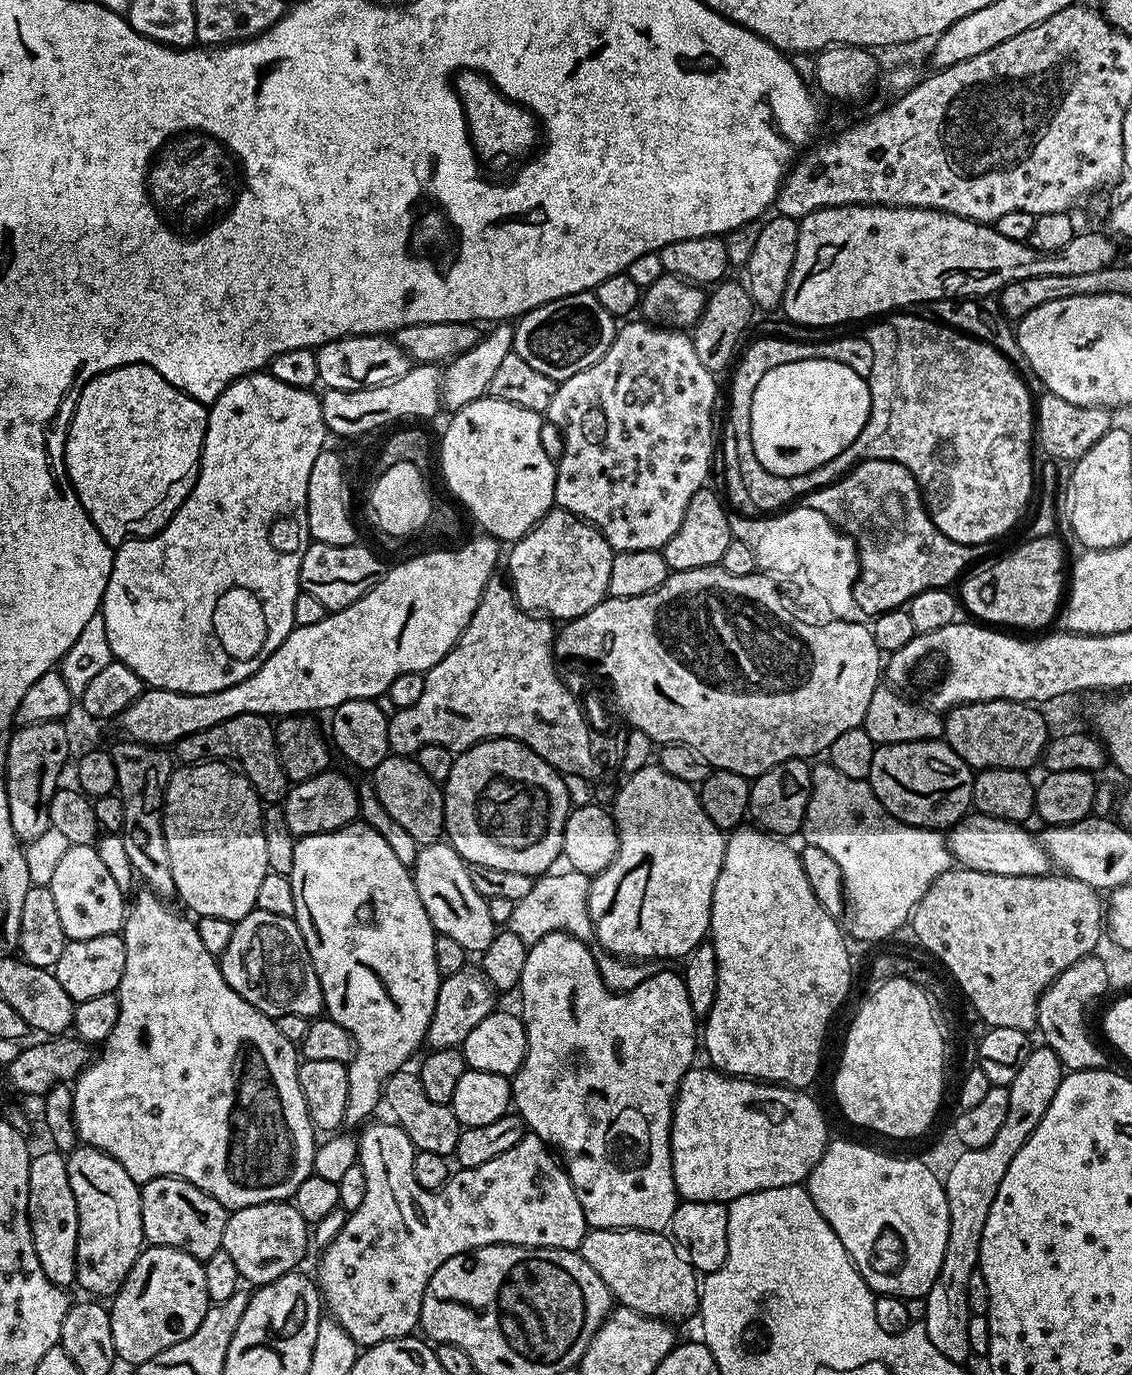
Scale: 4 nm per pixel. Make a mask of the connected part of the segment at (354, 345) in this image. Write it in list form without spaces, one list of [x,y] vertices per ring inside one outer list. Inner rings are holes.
[[[388,334],[374,336],[343,336],[315,349],[318,358],[318,381],[325,389],[366,390],[398,382],[414,366],[408,355]]]

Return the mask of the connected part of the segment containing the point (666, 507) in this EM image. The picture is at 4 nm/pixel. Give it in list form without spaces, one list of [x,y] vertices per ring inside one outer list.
[[[632,318],[627,322],[621,323],[616,330],[614,342],[610,342],[610,346],[606,350],[606,354],[602,354],[602,358],[598,358],[598,362],[594,362],[594,366],[590,366],[586,370],[582,370],[578,374],[574,374],[570,378],[559,381],[556,385],[556,393],[554,398],[550,398],[550,406],[546,413],[546,420],[553,424],[556,428],[564,431],[564,449],[560,452],[560,460],[555,461],[556,466],[556,498],[555,507],[565,508],[570,514],[574,514],[578,518],[582,518],[588,524],[594,524],[603,532],[606,542],[610,542],[613,553],[629,552],[630,550],[663,550],[666,542],[670,542],[670,538],[674,538],[674,534],[678,534],[678,526],[682,526],[682,518],[686,514],[686,506],[690,506],[690,498],[694,498],[694,494],[698,494],[698,490],[705,487],[709,483],[708,471],[712,468],[712,460],[714,464],[714,448],[712,452],[712,407],[716,404],[716,380],[717,377],[710,370],[706,370],[706,366],[702,366],[702,362],[698,359],[698,353],[694,350],[694,342],[691,335],[687,331],[677,330],[675,327],[657,326],[644,318]]]

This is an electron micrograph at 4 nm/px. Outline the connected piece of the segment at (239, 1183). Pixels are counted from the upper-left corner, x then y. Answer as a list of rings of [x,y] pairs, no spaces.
[[[141,890],[135,893],[136,901],[131,901],[124,917],[122,935],[126,946],[126,970],[122,970],[122,982],[118,989],[120,1005],[118,1006],[118,1022],[114,1022],[114,1030],[109,1034],[106,1043],[99,1049],[100,1057],[93,1059],[88,1067],[80,1071],[71,1085],[72,1113],[76,1123],[76,1134],[81,1145],[97,1148],[114,1158],[134,1178],[138,1185],[146,1185],[159,1176],[177,1176],[180,1180],[189,1180],[206,1194],[213,1196],[223,1208],[235,1210],[269,1204],[275,1200],[281,1202],[295,1197],[298,1186],[313,1175],[312,1163],[318,1145],[318,1133],[312,1126],[312,1119],[306,1110],[306,1100],[302,1098],[302,1088],[298,1086],[298,1048],[278,1030],[275,1019],[259,1012],[246,998],[242,998],[233,990],[226,978],[222,978],[217,957],[202,946],[202,938],[198,938],[195,923],[187,915],[179,916],[172,909],[171,903],[165,902],[153,892]]]

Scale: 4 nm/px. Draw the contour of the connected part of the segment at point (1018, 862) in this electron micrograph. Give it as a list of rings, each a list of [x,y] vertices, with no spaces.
[[[969,814],[957,824],[947,829],[946,839],[952,852],[952,859],[959,867],[969,868],[982,874],[1002,874],[1003,876],[1042,876],[1049,871],[1050,861],[1045,855],[1039,839],[1028,833],[1024,826],[1011,820],[999,820],[993,816]]]

